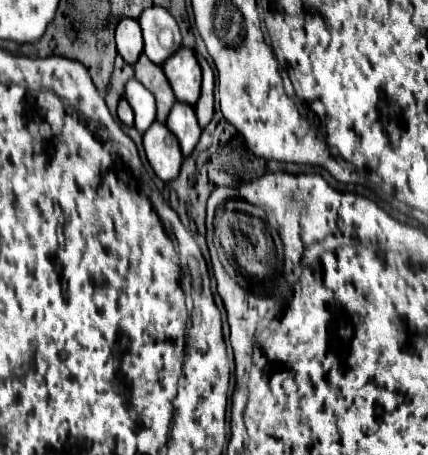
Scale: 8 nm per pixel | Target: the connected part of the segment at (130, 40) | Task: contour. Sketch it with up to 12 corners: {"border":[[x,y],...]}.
{"border":[[134,18],[120,20],[116,50],[126,64],[142,54],[142,30]]}

